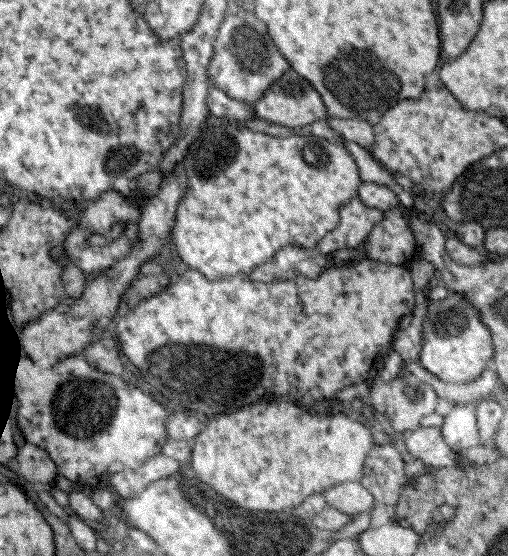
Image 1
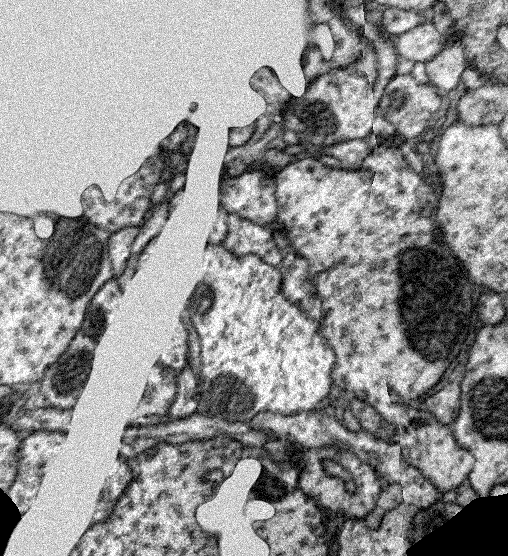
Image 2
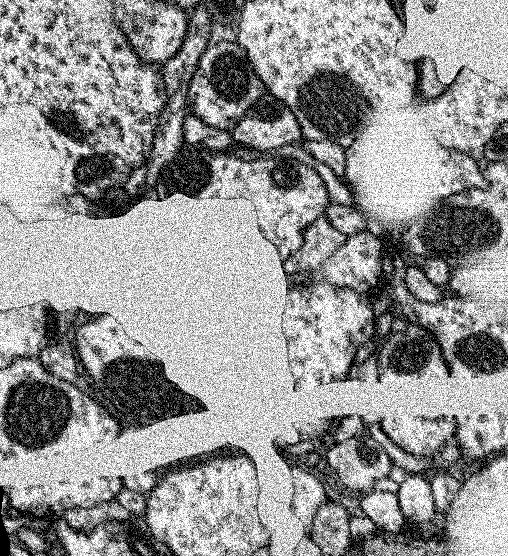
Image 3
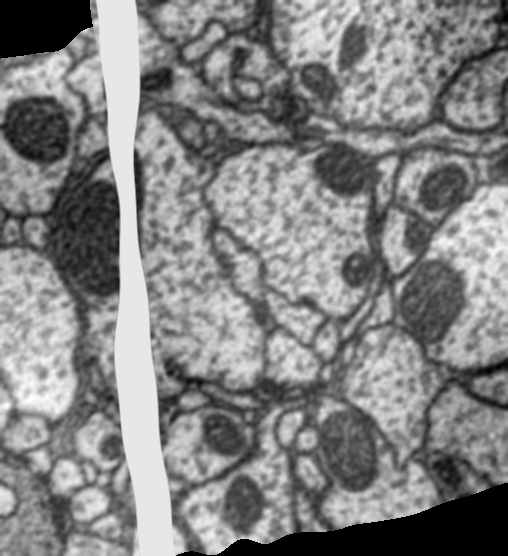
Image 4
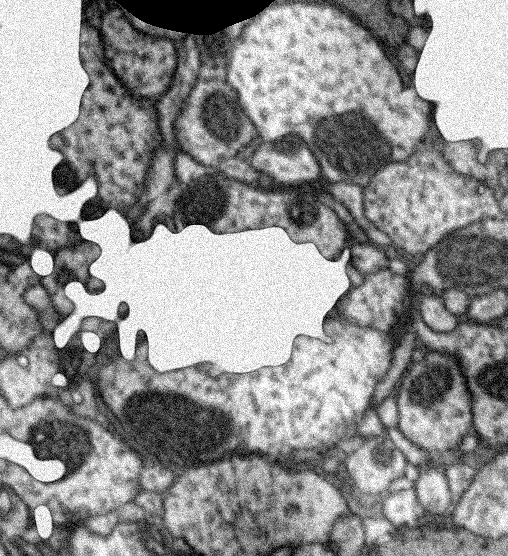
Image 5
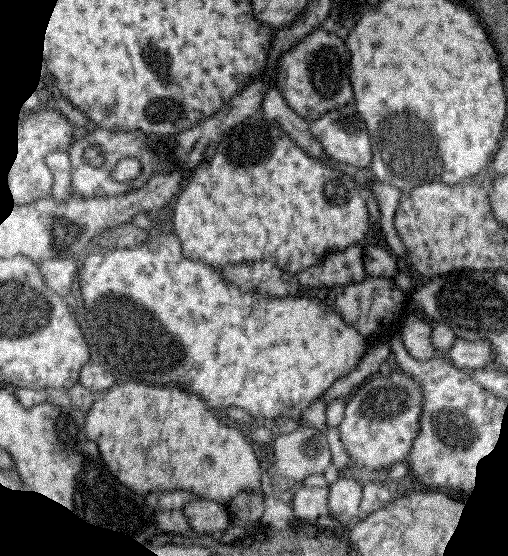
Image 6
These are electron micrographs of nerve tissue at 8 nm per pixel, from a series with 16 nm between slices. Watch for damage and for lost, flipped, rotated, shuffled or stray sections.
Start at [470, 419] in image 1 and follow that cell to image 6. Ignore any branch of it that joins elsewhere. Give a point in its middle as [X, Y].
[345, 496]

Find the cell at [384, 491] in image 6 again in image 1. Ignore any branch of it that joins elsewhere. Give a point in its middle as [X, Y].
[489, 411]

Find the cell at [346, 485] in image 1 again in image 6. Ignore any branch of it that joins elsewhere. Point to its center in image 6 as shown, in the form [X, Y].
[204, 516]

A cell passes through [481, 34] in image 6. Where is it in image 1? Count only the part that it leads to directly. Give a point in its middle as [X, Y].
[349, 18]

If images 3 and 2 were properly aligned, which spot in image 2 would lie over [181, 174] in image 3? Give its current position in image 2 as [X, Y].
[227, 402]

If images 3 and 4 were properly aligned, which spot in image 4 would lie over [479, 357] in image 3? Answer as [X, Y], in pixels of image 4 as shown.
[238, 501]

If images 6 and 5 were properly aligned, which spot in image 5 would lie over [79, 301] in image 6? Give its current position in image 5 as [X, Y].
[110, 415]

